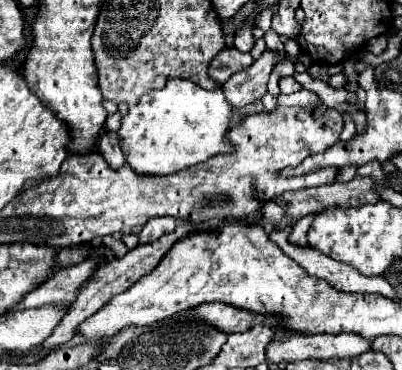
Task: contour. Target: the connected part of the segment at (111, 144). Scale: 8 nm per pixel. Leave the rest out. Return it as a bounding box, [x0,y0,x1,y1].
[99,131,125,169]

